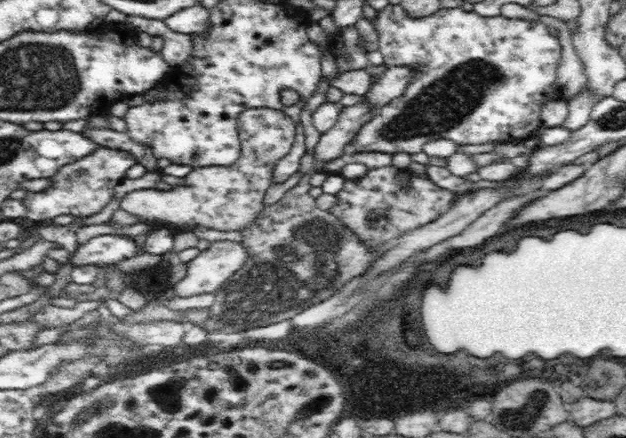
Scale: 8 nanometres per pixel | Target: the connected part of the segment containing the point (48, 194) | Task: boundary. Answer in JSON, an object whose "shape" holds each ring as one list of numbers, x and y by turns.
{"shape":[[99,146,96,152,88,154,80,161,72,162,58,170,49,180,50,186,40,192,28,191,20,201,26,206,28,220,50,220,62,215,78,218,91,217,100,213,113,197,114,187,121,183,127,171,140,160,128,151]]}

